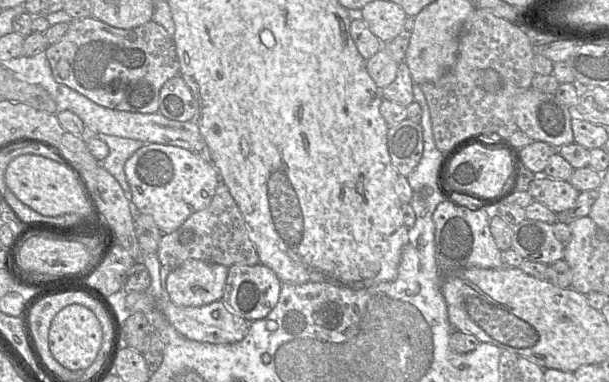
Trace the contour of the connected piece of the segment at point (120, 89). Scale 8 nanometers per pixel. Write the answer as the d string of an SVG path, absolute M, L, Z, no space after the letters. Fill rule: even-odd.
M92 16L72 19L63 37L49 45L44 51L53 77L101 106L128 112L153 114L159 110L159 94L162 86L179 75L179 61L173 38L165 28L150 20L144 25L131 29L121 29L108 25ZM60 59L67 60L71 71L67 78L61 78L56 65Z

